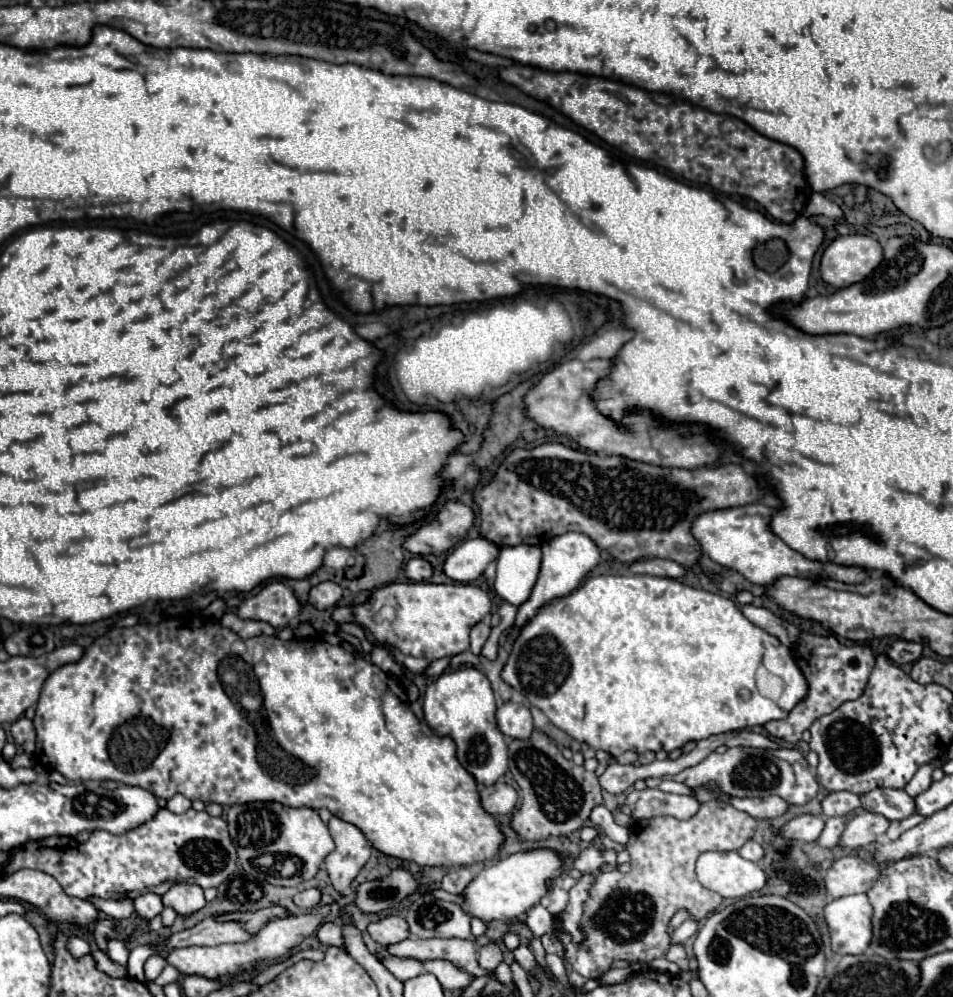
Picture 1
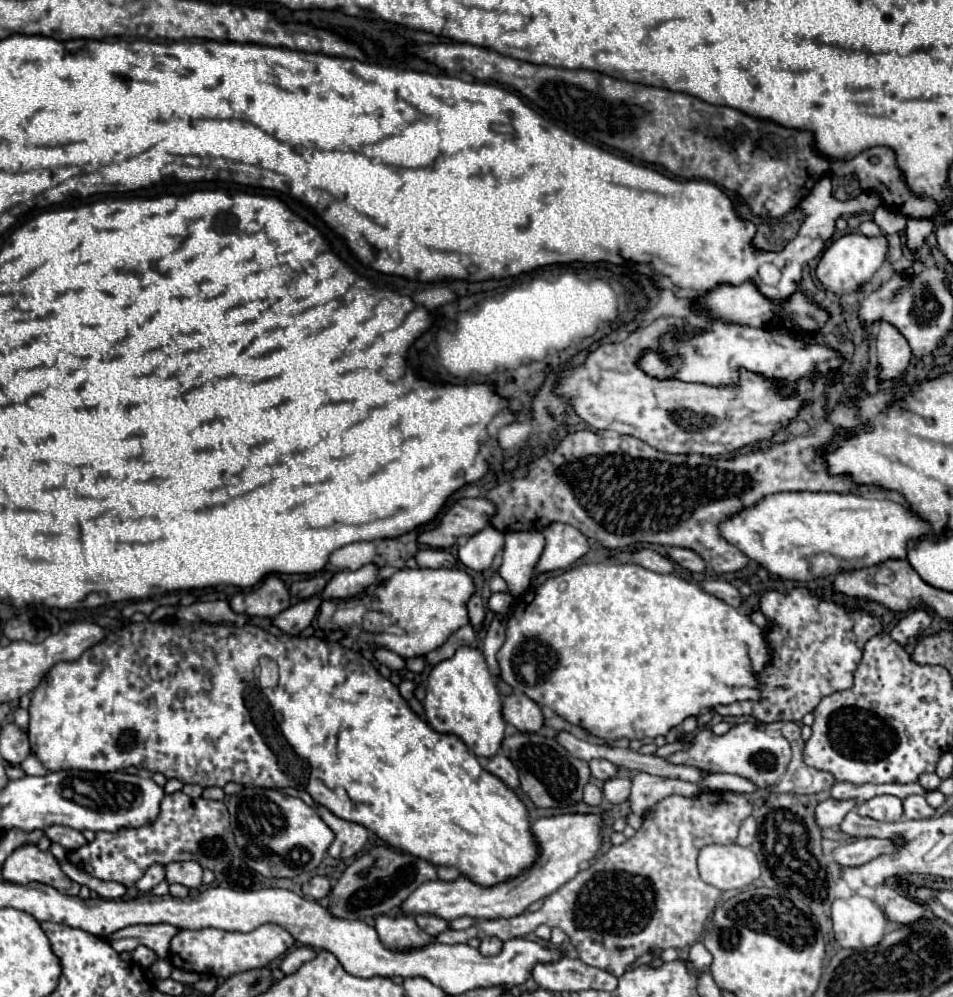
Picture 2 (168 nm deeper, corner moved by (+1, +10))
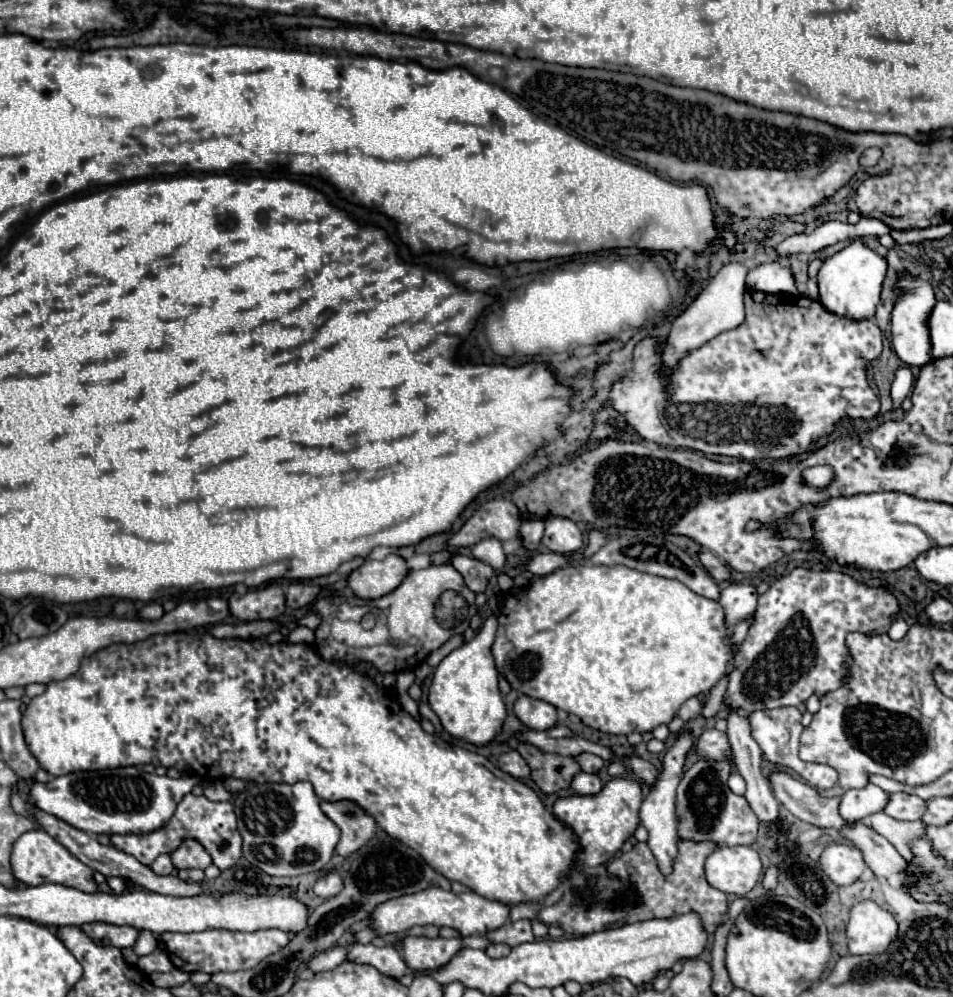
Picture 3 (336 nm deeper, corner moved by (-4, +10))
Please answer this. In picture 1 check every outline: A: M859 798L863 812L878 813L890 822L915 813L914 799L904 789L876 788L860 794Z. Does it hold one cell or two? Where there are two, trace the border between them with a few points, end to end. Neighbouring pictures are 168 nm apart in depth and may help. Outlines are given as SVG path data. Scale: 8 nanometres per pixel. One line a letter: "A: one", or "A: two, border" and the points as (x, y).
A: one

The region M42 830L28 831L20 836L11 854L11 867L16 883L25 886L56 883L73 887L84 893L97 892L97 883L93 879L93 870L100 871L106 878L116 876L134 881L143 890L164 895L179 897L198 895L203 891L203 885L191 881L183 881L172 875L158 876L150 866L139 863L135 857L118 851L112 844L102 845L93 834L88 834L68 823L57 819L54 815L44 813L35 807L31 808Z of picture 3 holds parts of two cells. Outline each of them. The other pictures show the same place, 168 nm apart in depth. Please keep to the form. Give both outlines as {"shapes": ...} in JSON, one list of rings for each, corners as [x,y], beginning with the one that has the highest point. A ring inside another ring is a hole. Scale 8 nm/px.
{"shapes":[[[[35,807],[31,808],[31,812],[35,814],[35,818],[39,822],[41,829],[46,830],[48,835],[56,839],[58,843],[64,845],[74,857],[78,858],[81,863],[91,867],[95,871],[100,873],[106,878],[109,876],[116,876],[119,878],[125,878],[127,880],[134,881],[134,884],[141,886],[143,890],[153,891],[154,893],[161,893],[164,895],[175,895],[179,897],[198,895],[203,891],[203,885],[199,883],[193,883],[191,881],[183,881],[179,877],[173,877],[172,875],[158,876],[153,873],[150,866],[144,866],[139,863],[135,857],[124,853],[124,851],[118,851],[112,844],[102,845],[98,842],[97,838],[93,834],[88,834],[68,823],[57,819],[54,815],[44,813]]],[[[46,830],[28,831],[20,836],[11,854],[11,867],[16,883],[25,886],[56,883],[73,887],[84,893],[97,892],[97,883],[93,879],[93,869],[81,863],[64,845],[61,845],[46,833]]]]}

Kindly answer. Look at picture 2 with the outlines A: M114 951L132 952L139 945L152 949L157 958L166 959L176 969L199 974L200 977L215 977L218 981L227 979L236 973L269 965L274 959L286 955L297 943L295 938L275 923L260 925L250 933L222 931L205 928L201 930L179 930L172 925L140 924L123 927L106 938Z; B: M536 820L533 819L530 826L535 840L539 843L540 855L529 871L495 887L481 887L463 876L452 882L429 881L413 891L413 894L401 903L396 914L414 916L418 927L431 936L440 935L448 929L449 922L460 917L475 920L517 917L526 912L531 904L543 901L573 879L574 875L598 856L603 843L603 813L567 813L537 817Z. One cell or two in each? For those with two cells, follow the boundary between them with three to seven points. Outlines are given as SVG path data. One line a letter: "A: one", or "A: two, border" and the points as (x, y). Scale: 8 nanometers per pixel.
A: two, border (180, 930), (169, 941), (168, 957)
B: two, border (414, 916), (417, 914), (439, 916), (448, 922)

